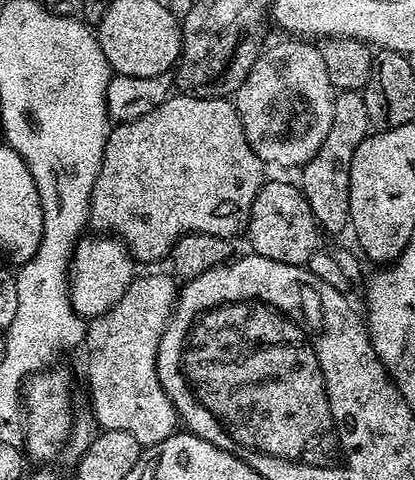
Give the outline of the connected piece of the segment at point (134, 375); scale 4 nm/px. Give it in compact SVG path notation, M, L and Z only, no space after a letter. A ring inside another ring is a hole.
M140 274L125 289L117 305L90 320L85 336L91 411L100 423L98 426L104 431L120 431L137 437L140 448L165 441L176 434L181 423L173 401L169 401L157 377L161 333L175 310L177 298L176 280L167 275Z

